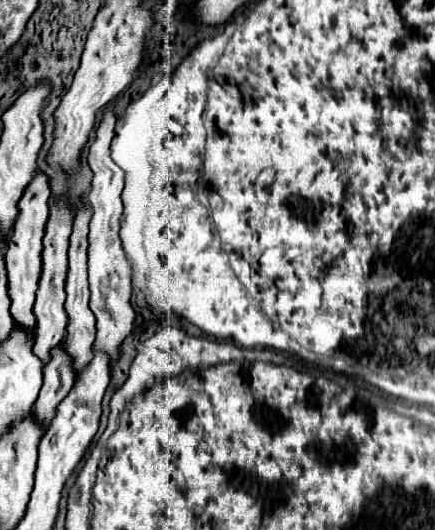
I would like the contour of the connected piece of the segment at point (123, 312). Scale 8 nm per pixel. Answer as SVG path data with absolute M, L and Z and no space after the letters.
M107 106L103 110L101 126L97 128L97 138L89 148L87 162L93 170L93 182L89 192L89 202L93 206L93 218L89 226L89 288L91 288L91 300L89 308L97 318L97 338L95 346L105 350L111 356L111 362L119 356L119 344L127 338L127 334L133 328L135 310L129 304L131 298L131 268L125 258L125 252L121 248L119 240L119 218L123 212L121 192L123 192L123 170L113 162L111 158L111 142L115 138L115 106Z

